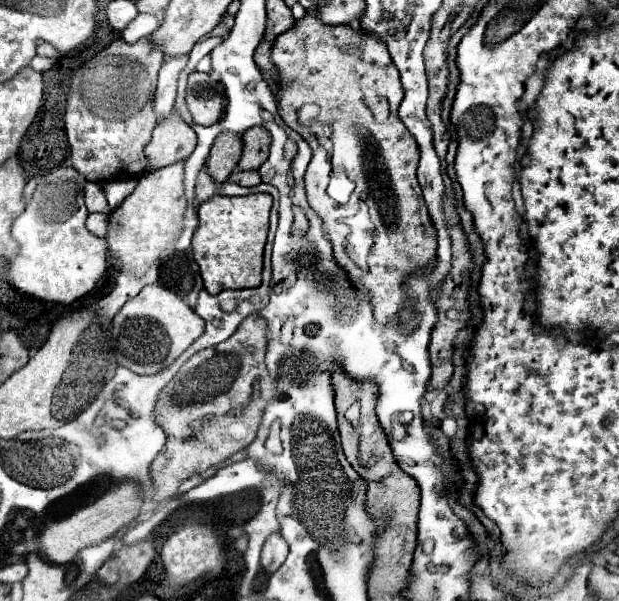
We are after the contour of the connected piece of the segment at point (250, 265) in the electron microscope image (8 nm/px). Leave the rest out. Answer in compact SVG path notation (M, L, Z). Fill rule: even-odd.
M252 193L244 197L214 197L200 205L200 225L194 233L194 259L200 265L204 287L210 293L224 289L258 287L262 281L262 257L268 235L268 215L272 207L270 193Z

